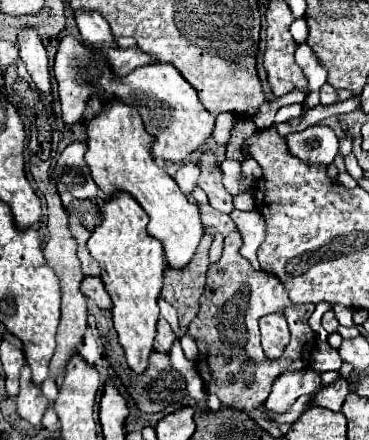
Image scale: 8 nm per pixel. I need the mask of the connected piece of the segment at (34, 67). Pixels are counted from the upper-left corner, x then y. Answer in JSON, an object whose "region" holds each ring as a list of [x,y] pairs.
{"region":[[[34,28],[18,30],[18,48],[20,58],[26,62],[28,74],[32,76],[34,84],[50,96],[50,76],[48,76],[48,56],[40,42],[40,36]]]}

